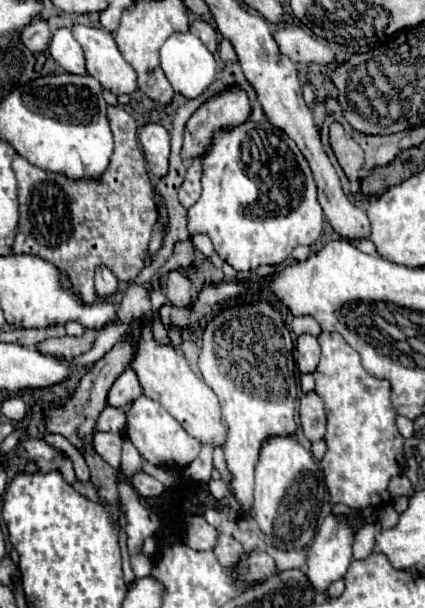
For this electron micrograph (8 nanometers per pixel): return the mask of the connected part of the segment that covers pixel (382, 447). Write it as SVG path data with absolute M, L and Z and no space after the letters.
M321 332L317 338L321 342L321 362L317 364L313 378L315 378L315 392L323 398L327 410L327 454L321 460L325 482L331 494L333 504L345 504L353 510L365 506L385 506L391 496L387 492L387 484L391 476L401 474L405 466L405 452L403 452L403 436L395 426L395 410L391 406L391 390L385 380L377 380L365 372L361 366L359 354L343 340L337 332Z

